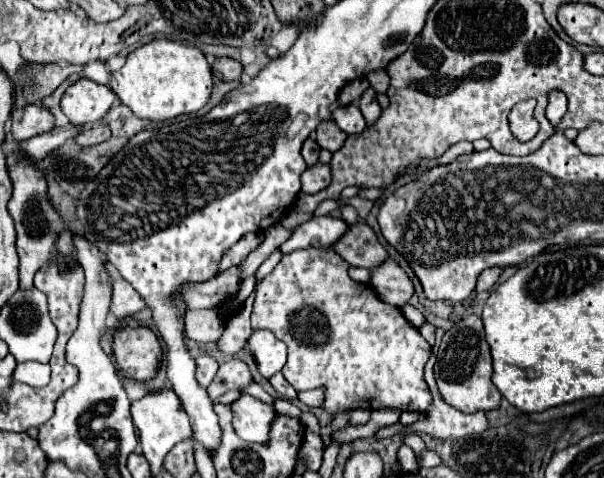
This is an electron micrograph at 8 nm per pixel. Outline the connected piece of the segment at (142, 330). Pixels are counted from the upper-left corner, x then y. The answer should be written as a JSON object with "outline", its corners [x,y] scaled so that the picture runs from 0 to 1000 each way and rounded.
{"outline":[[[205,684],[189,705],[189,743],[209,789],[248,797],[268,768],[272,730],[245,684]]]}

